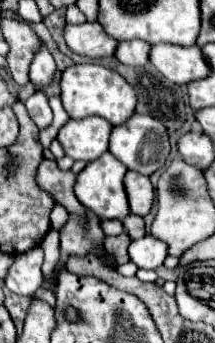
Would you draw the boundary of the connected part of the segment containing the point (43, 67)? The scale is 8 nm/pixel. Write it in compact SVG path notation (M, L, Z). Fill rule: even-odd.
M43 46L43 50L35 54L35 60L29 70L29 80L37 90L45 90L51 84L53 76L55 76L55 60L49 54L49 50Z

